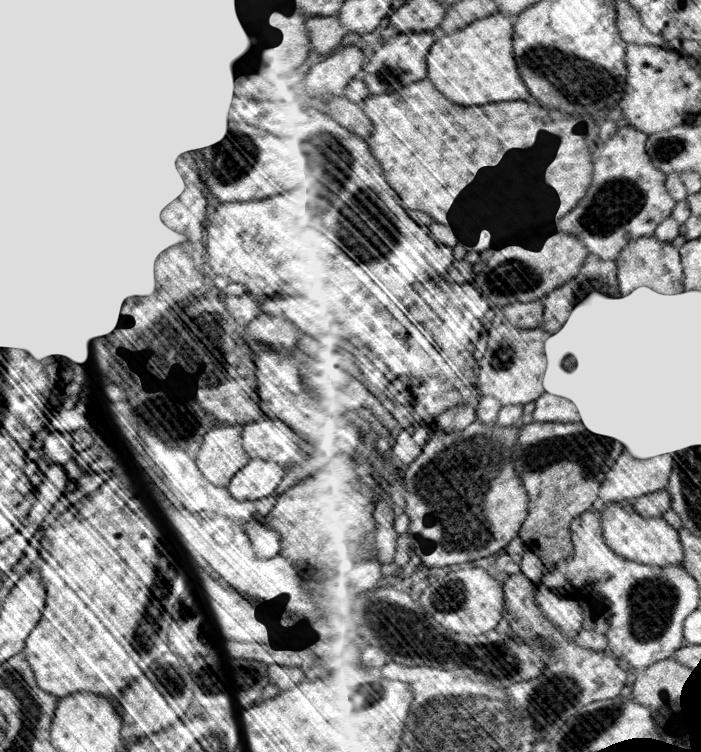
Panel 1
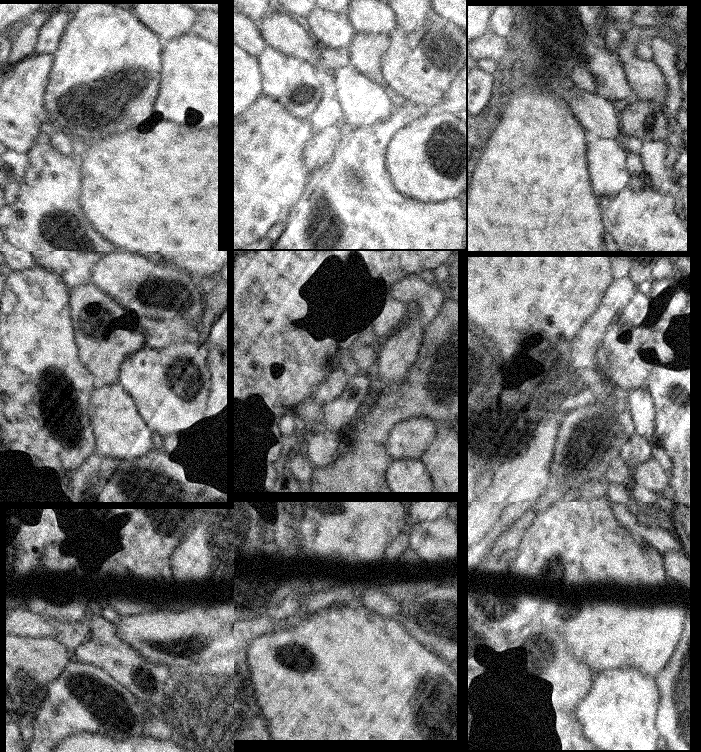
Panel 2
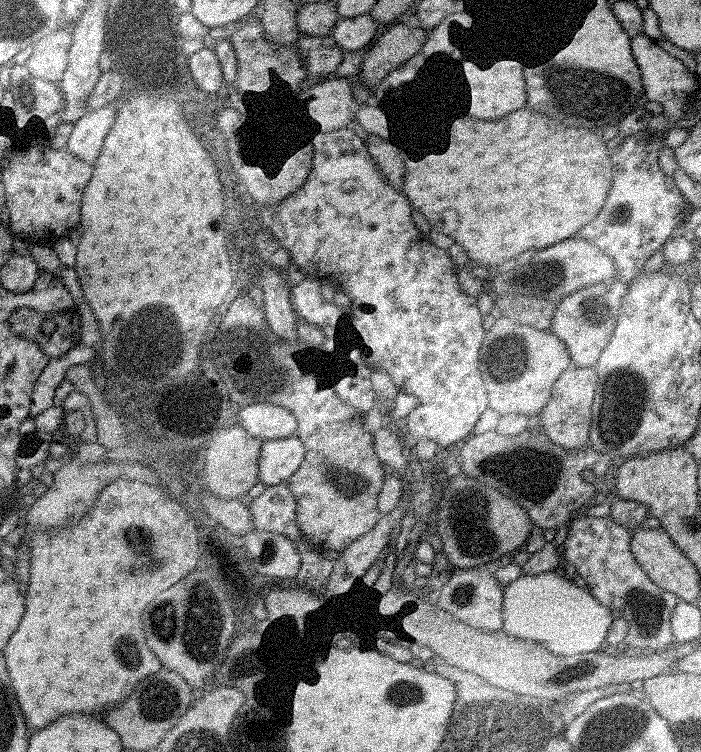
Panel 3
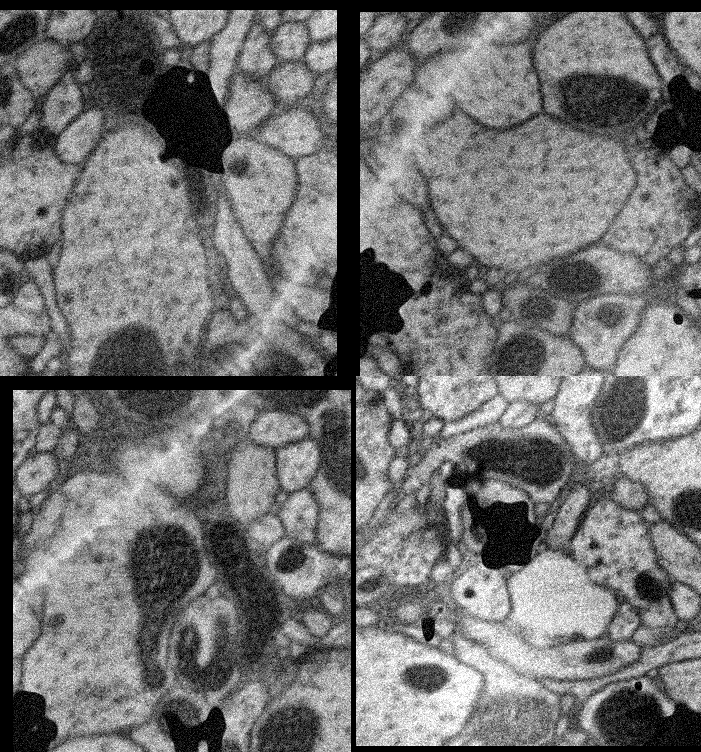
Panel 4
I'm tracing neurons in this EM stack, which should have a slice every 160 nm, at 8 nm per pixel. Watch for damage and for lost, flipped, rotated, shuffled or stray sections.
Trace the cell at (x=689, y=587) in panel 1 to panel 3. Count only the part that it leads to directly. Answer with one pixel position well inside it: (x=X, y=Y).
(x=600, y=551)

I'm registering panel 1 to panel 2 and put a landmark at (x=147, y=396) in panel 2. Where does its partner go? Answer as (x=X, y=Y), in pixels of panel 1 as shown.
(x=538, y=371)

